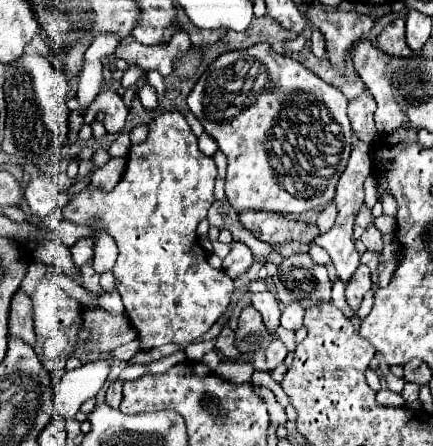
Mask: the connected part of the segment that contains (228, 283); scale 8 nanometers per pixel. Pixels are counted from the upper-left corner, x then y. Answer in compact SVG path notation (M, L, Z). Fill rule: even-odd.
M161 112L147 126L147 140L129 148L127 168L119 184L105 194L101 190L85 188L69 202L65 212L65 218L75 224L87 224L89 216L97 216L101 218L103 226L111 230L119 246L119 260L113 268L117 278L117 292L123 298L127 318L138 331L143 350L171 342L191 344L195 338L203 336L227 310L233 294L233 280L223 270L215 270L207 264L207 254L203 248L199 248L197 240L197 226L203 218L207 218L207 210L215 200L213 186L217 178L217 166L213 158L201 154L197 148L197 138L183 120L181 112Z

